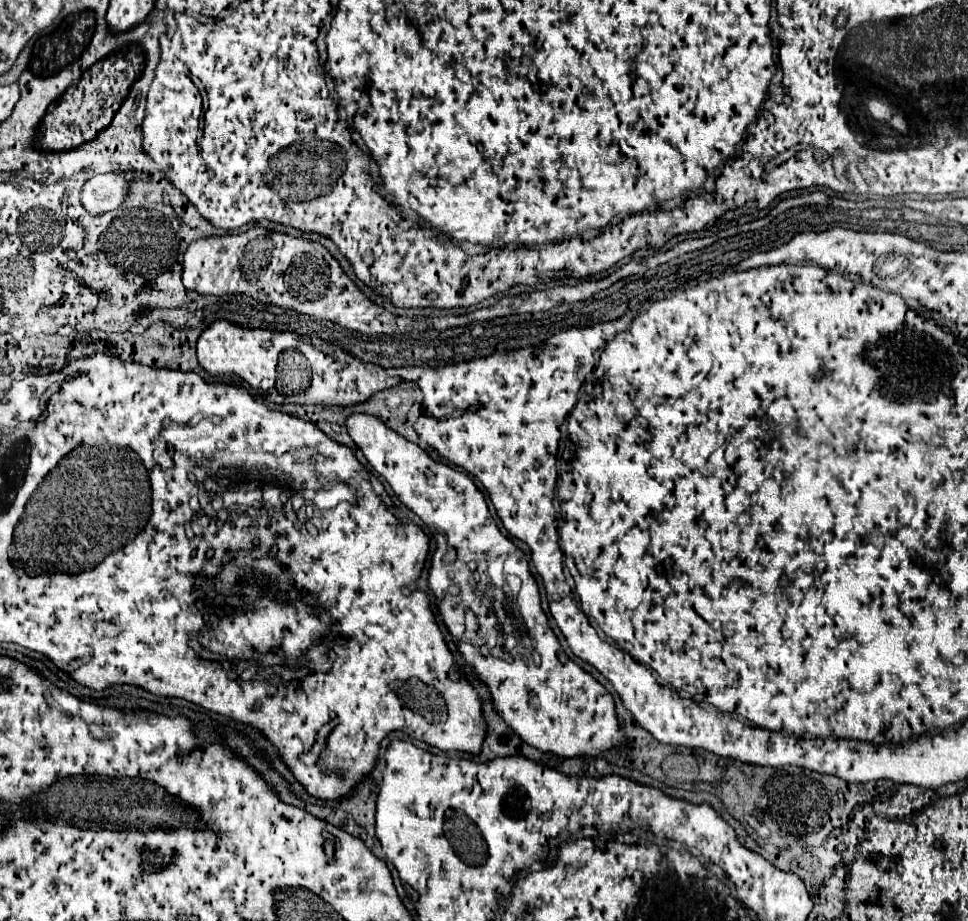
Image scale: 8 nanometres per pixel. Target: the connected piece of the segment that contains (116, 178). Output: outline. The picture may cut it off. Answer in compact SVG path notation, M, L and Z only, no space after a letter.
M116 173L96 175L88 181L86 191L82 193L82 205L92 215L102 215L102 211L116 209L126 197L126 181Z

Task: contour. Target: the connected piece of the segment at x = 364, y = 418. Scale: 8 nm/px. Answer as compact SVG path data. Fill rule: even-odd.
M352 415L346 423L350 437L362 449L370 465L390 483L396 497L408 509L412 509L434 535L436 551L432 555L428 585L436 597L446 595L446 589L454 585L454 575L466 569L466 563L482 563L484 559L492 561L506 553L510 553L514 559L516 555L520 555L518 547L510 539L506 539L496 527L492 515L488 513L484 495L468 475L430 459L416 443L406 441L402 435L388 429L380 419L372 415ZM448 547L456 549L456 561L452 565L442 563L442 557Z

